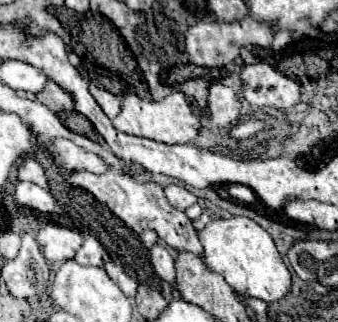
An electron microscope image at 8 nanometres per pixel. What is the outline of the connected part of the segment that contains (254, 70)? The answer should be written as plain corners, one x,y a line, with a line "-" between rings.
266,62
244,66
240,72
240,96
252,106
274,106
278,110
290,110
300,100
300,84
292,78
276,72

